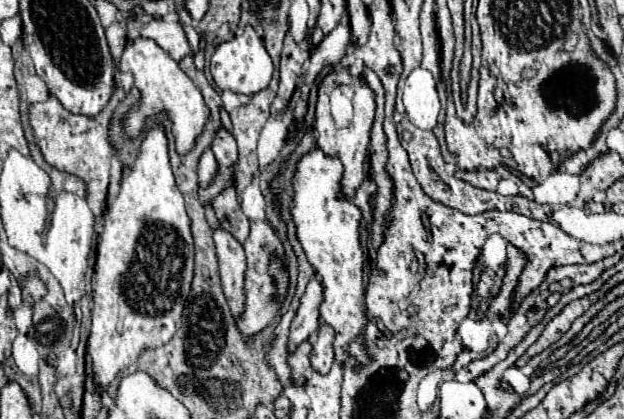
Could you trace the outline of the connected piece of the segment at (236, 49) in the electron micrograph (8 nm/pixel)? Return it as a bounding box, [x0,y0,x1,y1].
[211,25,273,95]

